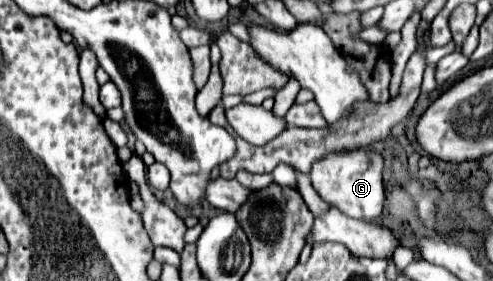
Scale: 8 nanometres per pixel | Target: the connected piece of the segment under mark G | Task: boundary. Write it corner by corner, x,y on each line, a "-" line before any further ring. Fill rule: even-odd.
357,149
351,153
335,153
317,161
311,169
311,183
319,197
329,205
335,205
343,215
375,223
383,211
383,157
379,151

